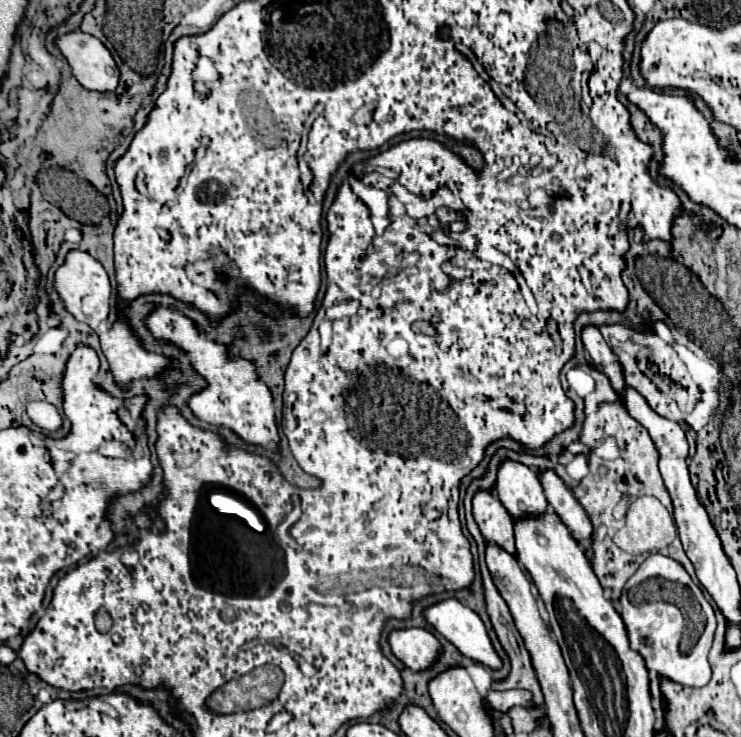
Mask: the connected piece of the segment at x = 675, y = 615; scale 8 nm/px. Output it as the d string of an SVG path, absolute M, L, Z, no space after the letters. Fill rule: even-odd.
M658 553L650 555L648 563L640 565L636 575L624 585L618 605L620 605L620 617L624 621L630 639L630 647L642 655L648 671L654 671L654 675L660 679L670 679L674 683L690 687L704 687L710 681L712 671L708 663L708 651L712 647L716 631L716 615L712 605L704 599L702 589L690 579L690 575L684 571L684 567L678 561ZM684 629L686 629L686 647L680 647Z

